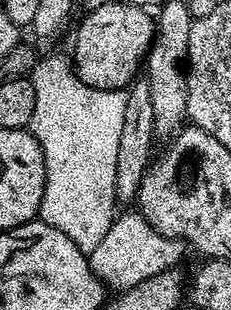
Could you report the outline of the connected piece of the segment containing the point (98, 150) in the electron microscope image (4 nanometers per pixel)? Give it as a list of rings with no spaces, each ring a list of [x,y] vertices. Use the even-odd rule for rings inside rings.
[[[59,54],[40,57],[29,77],[37,96],[37,108],[33,108],[29,133],[37,139],[45,156],[45,188],[39,205],[38,221],[57,228],[57,232],[65,232],[65,236],[77,244],[81,253],[89,255],[109,232],[113,221],[111,209],[117,206],[117,143],[121,140],[121,124],[125,124],[127,95],[123,90],[98,90],[85,84],[76,76],[72,59],[62,58]]]

